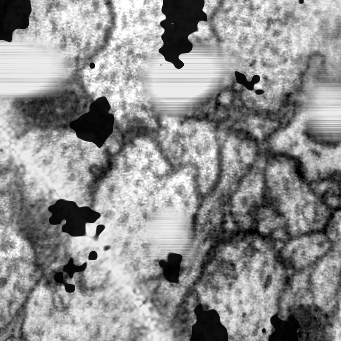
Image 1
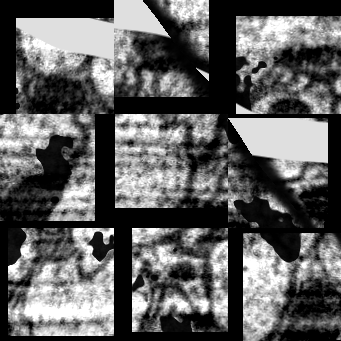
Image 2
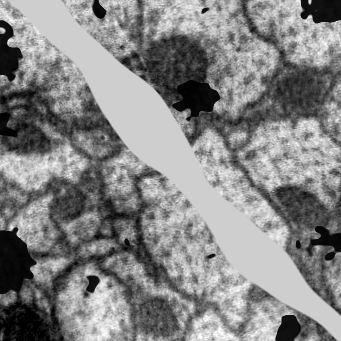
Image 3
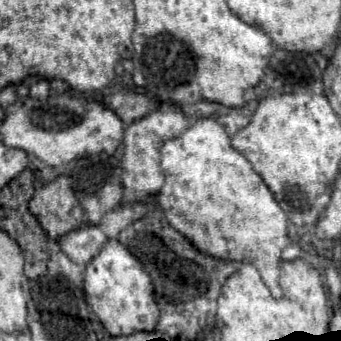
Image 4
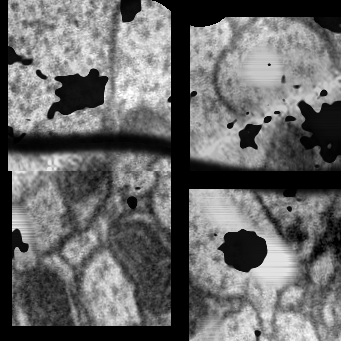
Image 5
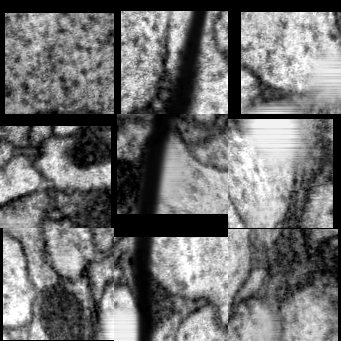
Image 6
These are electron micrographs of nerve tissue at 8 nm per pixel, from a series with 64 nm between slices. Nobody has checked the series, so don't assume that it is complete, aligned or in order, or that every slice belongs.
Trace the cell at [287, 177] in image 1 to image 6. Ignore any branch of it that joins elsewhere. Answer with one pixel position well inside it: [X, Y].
[70, 252]

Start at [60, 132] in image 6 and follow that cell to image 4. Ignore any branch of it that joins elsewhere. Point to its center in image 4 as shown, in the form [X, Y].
[40, 90]

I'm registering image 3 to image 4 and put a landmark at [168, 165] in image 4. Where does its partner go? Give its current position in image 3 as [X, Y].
[147, 199]

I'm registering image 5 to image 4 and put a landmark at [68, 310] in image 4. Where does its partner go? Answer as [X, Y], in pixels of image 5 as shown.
[57, 305]

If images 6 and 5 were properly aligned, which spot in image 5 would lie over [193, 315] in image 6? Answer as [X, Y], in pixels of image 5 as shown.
[229, 319]

